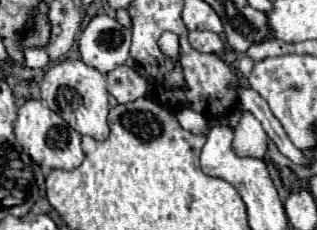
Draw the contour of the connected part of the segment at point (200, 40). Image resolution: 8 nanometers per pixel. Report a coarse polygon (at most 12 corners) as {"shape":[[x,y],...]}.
{"shape":[[189,32],[195,50],[207,54],[223,52],[225,44],[215,32]]}

